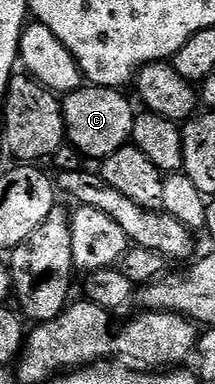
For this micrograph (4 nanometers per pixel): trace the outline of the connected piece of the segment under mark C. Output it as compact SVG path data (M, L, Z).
M89 85L87 89L73 92L63 99L66 138L85 159L103 160L129 145L137 111L132 110L127 96L119 89L93 85Z

